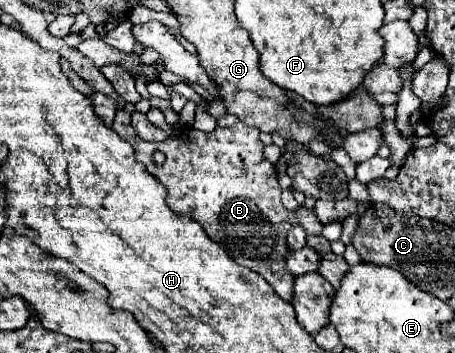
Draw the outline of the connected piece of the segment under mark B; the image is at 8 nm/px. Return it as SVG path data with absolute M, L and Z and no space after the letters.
M239 121L233 127L217 127L211 133L205 133L205 131L199 131L193 127L187 127L181 133L193 133L193 139L173 135L161 143L157 143L157 149L163 151L167 157L165 165L159 167L151 161L155 145L149 145L149 143L133 143L135 151L137 151L137 161L141 161L147 167L147 171L167 187L167 191L169 191L167 205L173 211L187 213L197 223L201 223L205 233L215 243L219 243L239 265L249 267L255 273L263 275L271 283L271 287L277 291L279 297L283 297L285 301L291 301L293 275L285 269L285 263L283 263L287 253L289 253L285 237L287 237L287 231L291 227L301 225L301 223L303 223L303 229L307 231L307 235L319 235L323 229L323 223L317 221L315 209L303 207L297 211L289 211L283 207L277 171L275 171L275 165L271 161L267 161L263 155L263 143L259 141L259 129L257 127L249 127L249 125Z

